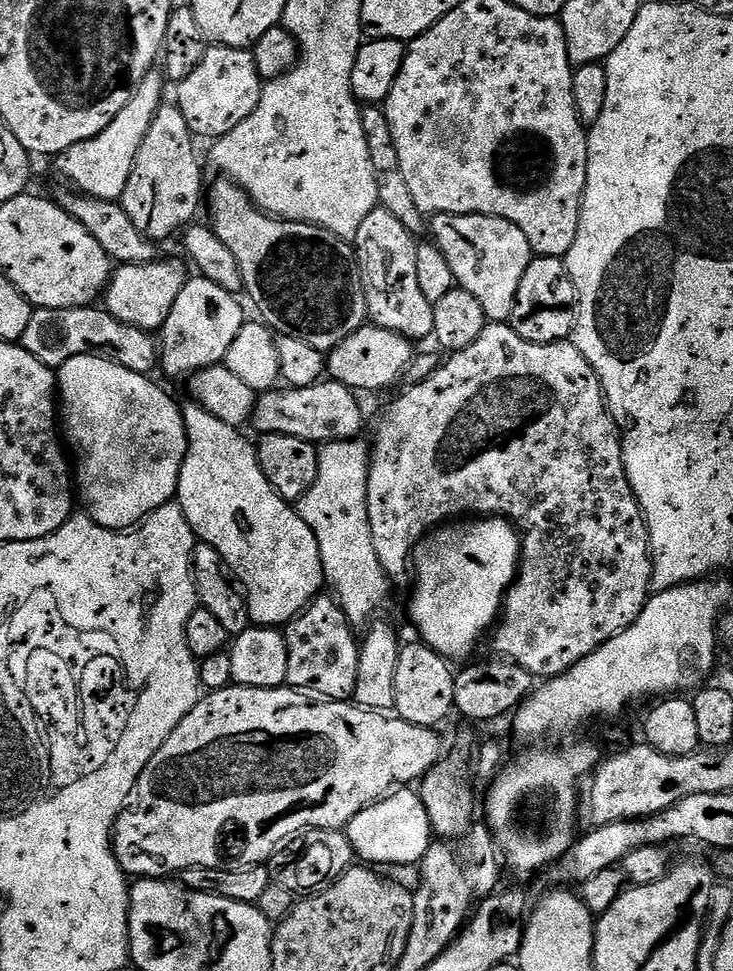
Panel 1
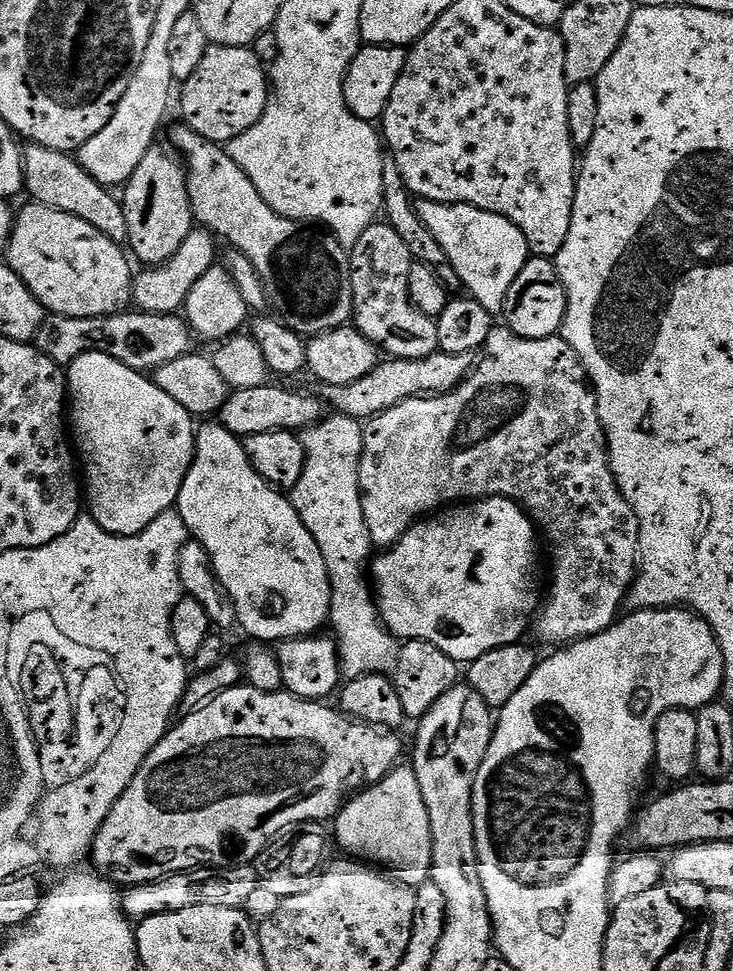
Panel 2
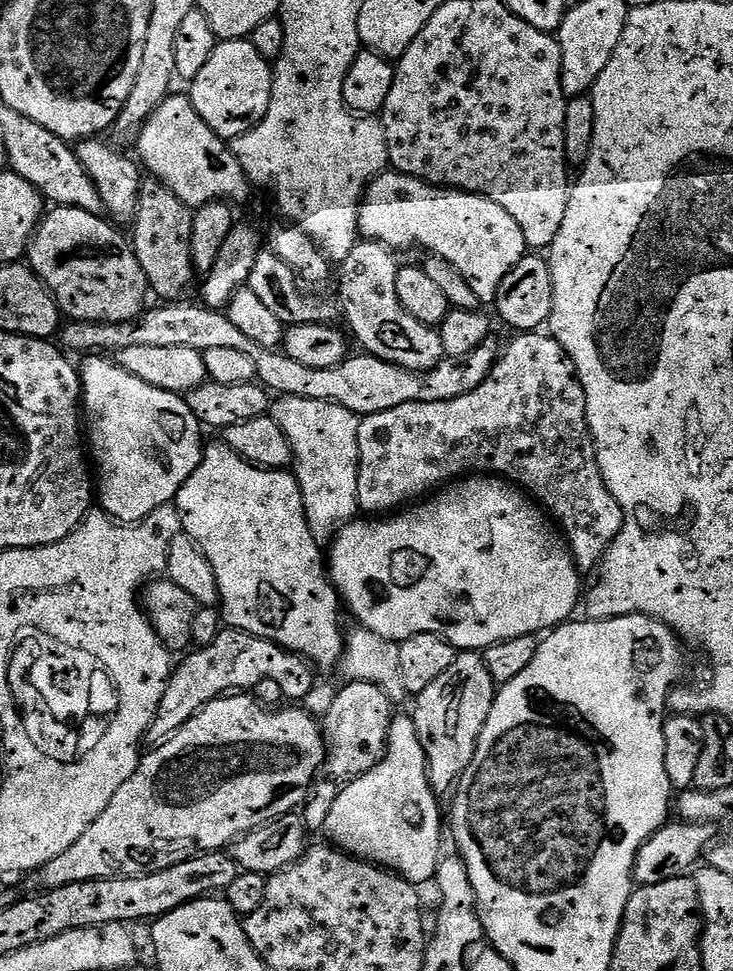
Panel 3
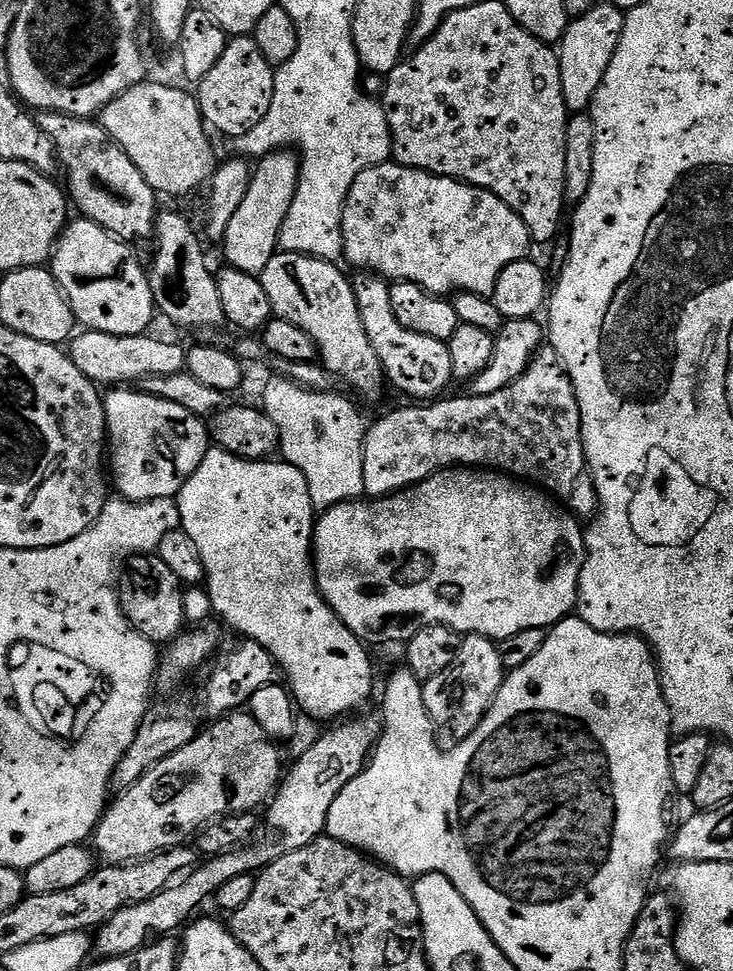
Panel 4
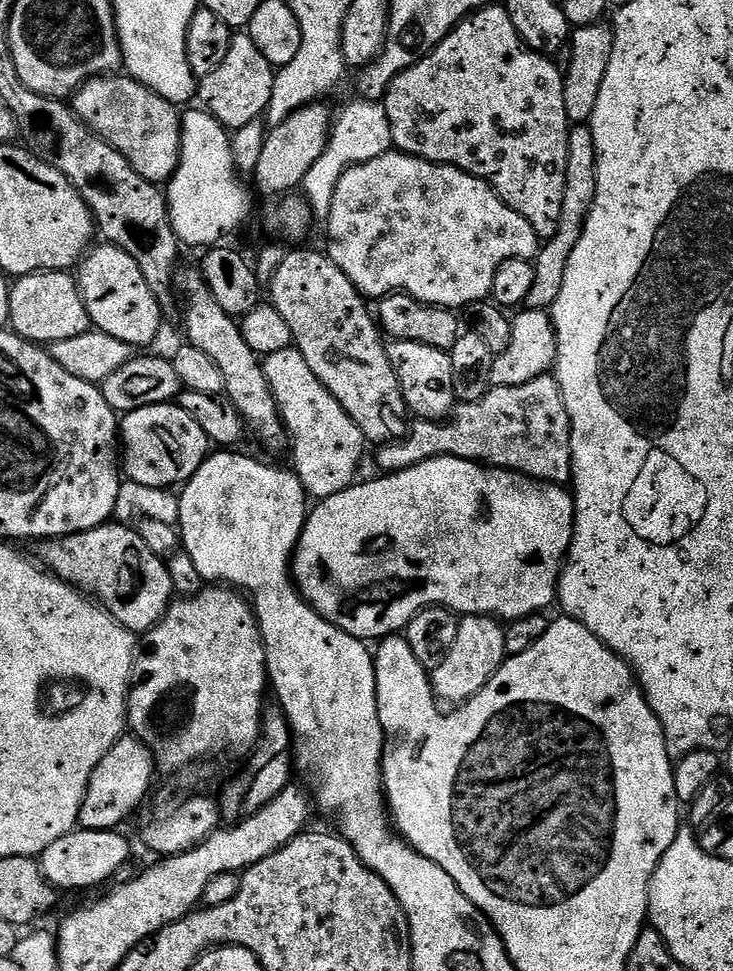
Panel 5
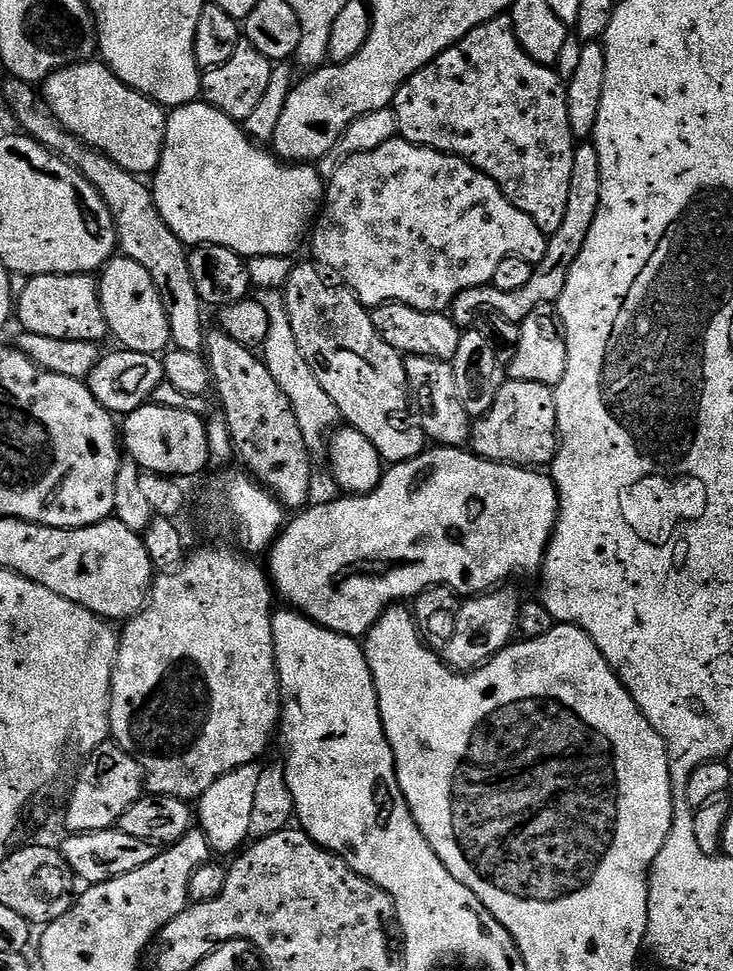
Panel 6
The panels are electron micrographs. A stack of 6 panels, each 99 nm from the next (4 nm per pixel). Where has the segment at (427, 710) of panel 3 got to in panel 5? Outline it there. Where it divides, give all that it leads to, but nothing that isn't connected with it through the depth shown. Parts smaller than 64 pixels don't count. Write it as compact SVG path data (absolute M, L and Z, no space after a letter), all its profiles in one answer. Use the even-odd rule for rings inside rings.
M465 616L458 626L458 638L450 646L450 654L442 658L439 666L431 669L432 690L437 701L448 706L465 704L474 698L494 678L506 659L505 625L495 616Z

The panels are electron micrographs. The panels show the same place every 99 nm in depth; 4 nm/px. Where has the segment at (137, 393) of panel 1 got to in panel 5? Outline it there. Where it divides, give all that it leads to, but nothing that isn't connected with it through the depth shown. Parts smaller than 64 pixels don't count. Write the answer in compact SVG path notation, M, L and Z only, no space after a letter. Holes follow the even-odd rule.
M172 402L127 413L119 421L118 436L122 441L123 475L142 486L169 490L183 486L210 455L210 441L202 426Z

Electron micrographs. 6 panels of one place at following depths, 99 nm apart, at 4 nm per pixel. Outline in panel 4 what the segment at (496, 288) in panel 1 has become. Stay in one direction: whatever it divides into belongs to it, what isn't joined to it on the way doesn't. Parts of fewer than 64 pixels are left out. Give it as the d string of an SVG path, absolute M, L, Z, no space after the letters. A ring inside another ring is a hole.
M395 162L367 168L354 178L340 229L344 239L343 259L360 268L356 270L367 270L389 282L405 280L434 296L445 298L461 292L491 298L498 274L502 274L510 262L525 259L529 255L528 247L534 244L522 218L518 218L518 214L514 214L514 210L493 192Z

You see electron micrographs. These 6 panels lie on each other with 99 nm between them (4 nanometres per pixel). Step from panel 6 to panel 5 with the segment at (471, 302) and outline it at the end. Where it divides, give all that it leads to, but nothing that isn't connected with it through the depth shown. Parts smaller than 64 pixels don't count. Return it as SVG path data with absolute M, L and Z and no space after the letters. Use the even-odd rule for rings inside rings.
M575 125L569 131L567 156L566 194L562 194L562 218L558 222L558 234L554 234L554 238L543 241L534 261L536 278L526 301L529 308L551 309L558 298L558 293L562 290L562 278L566 278L566 262L570 262L570 254L574 254L574 246L578 246L578 238L582 238L588 211L594 206L594 194L598 190L598 166L591 127Z

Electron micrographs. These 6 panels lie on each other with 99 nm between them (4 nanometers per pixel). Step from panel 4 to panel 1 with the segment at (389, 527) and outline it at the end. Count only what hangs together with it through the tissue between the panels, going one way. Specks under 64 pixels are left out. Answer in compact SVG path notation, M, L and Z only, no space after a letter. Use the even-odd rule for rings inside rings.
M485 515L463 522L448 522L428 533L416 546L414 553L414 584L412 620L421 632L423 643L445 658L468 656L472 647L484 636L484 631L497 623L504 607L508 588L516 580L520 566L522 537L507 519Z

